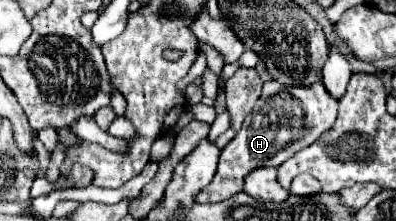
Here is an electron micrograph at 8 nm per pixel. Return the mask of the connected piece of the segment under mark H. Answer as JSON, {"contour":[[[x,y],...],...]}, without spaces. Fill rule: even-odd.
{"contour":[[[273,80],[263,82],[257,106],[253,106],[249,118],[245,118],[245,126],[241,126],[235,138],[221,150],[213,182],[195,196],[195,202],[221,202],[237,192],[243,192],[243,180],[251,170],[263,166],[277,168],[297,154],[297,150],[311,146],[323,132],[327,132],[337,118],[337,108],[339,100],[335,100],[321,82],[311,86],[285,86]]]}

